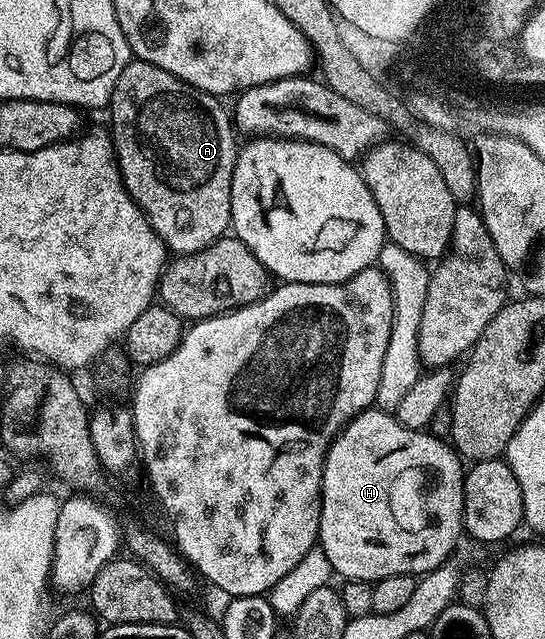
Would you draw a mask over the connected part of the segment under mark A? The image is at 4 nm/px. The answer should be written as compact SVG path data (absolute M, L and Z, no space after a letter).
M138 58L129 60L126 68L122 69L122 74L118 77L118 83L114 87L114 93L111 94L108 106L108 113L112 117L110 134L112 148L116 150L116 168L120 171L120 179L124 182L124 187L130 193L130 197L144 210L144 216L150 221L156 236L164 242L165 248L169 252L174 251L172 253L177 256L196 254L208 246L214 245L219 239L229 234L232 225L230 189L234 181L238 142L236 143L237 132L234 130L233 120L230 118L229 112L227 115L221 103L223 102L217 96L209 94L208 91L200 90L188 82L183 82L180 78L174 77L172 73L166 72L166 69L161 69Z

